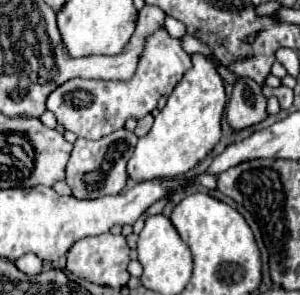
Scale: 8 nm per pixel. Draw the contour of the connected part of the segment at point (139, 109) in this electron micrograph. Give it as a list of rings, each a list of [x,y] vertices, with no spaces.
[[[162,28],[154,32],[146,40],[144,54],[138,62],[138,70],[130,82],[106,82],[106,80],[86,80],[74,78],[58,86],[46,100],[46,108],[54,112],[56,120],[70,132],[80,138],[98,140],[108,136],[110,132],[124,126],[124,122],[134,116],[140,120],[142,116],[150,114],[160,96],[170,96],[174,86],[180,82],[182,74],[192,66],[188,54],[180,46],[180,40],[170,38],[168,32]]]

